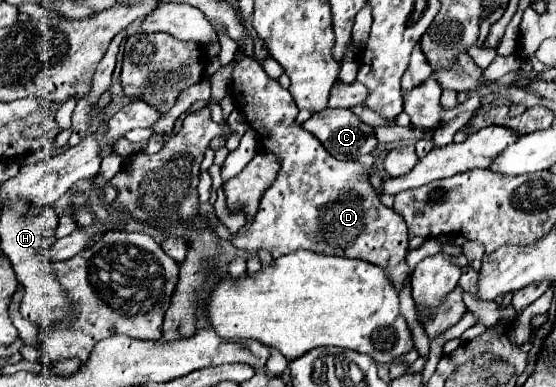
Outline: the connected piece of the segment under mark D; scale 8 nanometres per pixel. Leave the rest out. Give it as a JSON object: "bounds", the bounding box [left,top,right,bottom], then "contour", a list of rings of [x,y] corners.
{"bounds":[230,49,412,291],"contour":[[[240,49],[234,59],[234,101],[244,109],[246,119],[258,133],[262,149],[282,157],[282,169],[264,193],[250,227],[240,229],[230,237],[232,245],[248,253],[266,249],[274,259],[296,249],[364,259],[382,267],[392,287],[400,291],[412,275],[412,269],[406,265],[410,239],[404,219],[380,203],[380,197],[366,179],[364,165],[358,161],[334,159],[312,133],[296,125],[294,119],[300,109],[288,89],[276,79],[270,79],[262,65],[252,57],[246,57]]]}

